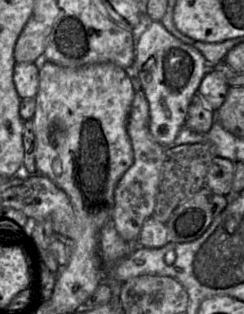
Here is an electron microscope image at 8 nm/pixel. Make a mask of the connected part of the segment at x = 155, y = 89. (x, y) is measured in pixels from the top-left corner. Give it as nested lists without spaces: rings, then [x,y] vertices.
[[[152,20],[136,43],[136,57],[132,66],[133,86],[135,91],[143,90],[149,104],[150,133],[165,148],[173,145],[185,126],[189,104],[208,70],[208,62],[203,54],[176,38],[161,21]]]

